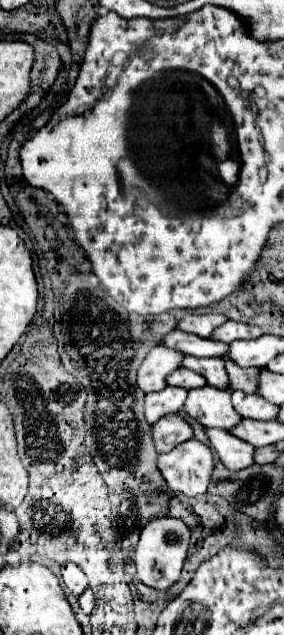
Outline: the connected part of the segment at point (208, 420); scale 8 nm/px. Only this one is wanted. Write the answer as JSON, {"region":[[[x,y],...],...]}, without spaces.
{"region":[[[209,385],[189,391],[185,401],[185,413],[197,419],[203,427],[231,429],[241,421],[231,405],[231,393]]]}

